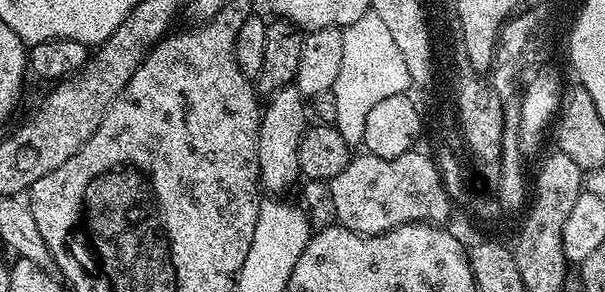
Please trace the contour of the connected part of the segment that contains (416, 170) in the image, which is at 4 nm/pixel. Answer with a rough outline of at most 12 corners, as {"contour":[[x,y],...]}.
{"contour":[[356,153],[329,180],[335,222],[384,234],[443,224],[436,159]]}

